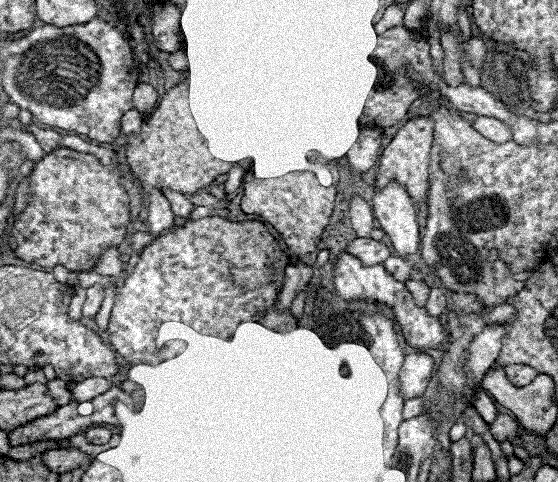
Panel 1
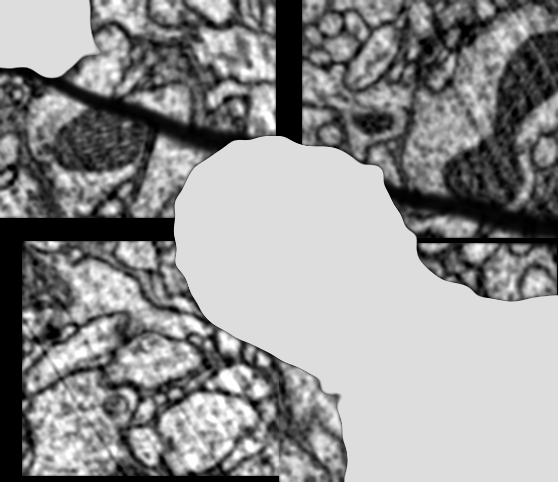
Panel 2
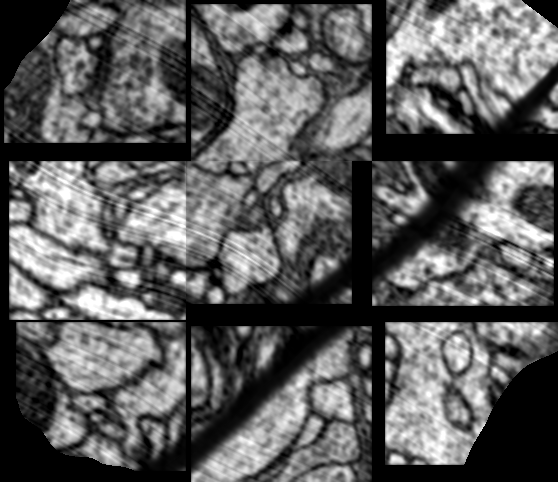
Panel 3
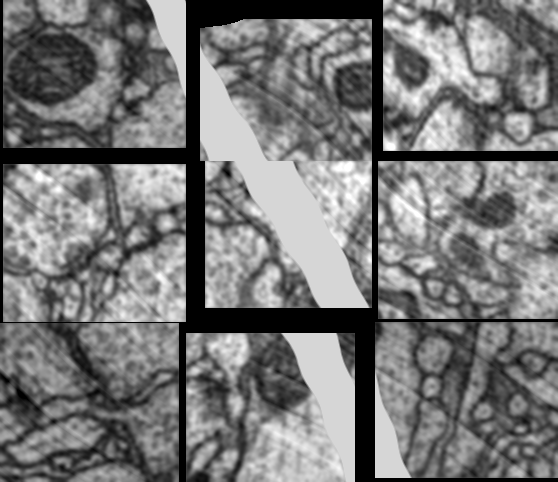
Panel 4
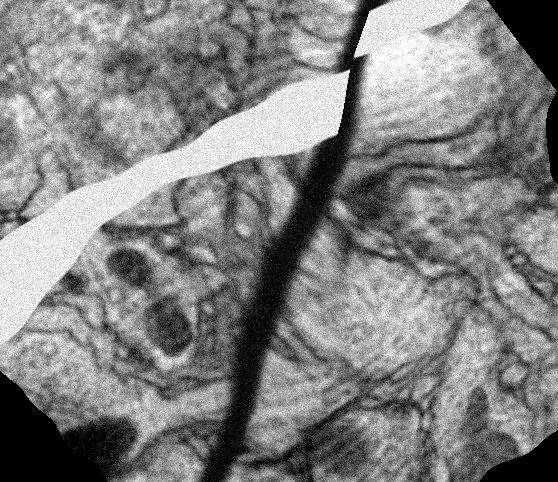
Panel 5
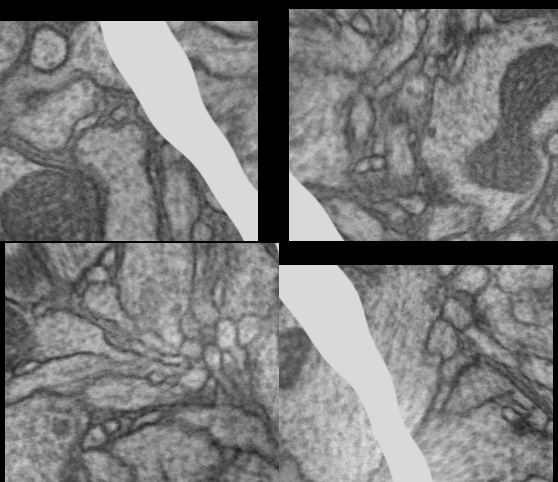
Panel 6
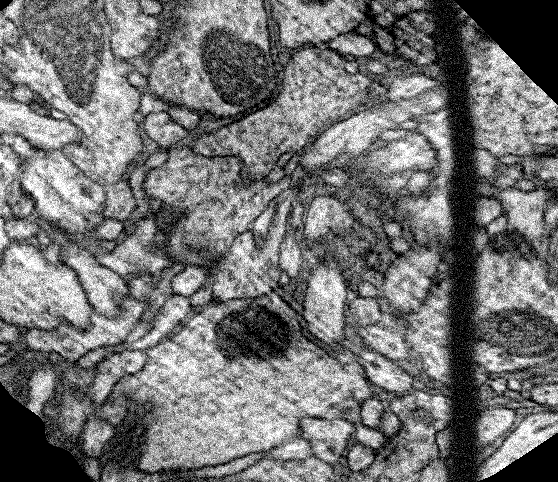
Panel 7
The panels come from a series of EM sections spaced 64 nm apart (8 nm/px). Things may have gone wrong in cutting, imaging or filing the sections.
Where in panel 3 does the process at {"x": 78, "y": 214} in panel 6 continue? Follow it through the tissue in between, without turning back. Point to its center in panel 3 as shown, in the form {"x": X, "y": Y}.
{"x": 165, "y": 65}

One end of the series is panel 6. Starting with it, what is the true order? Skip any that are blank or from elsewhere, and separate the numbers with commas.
6, 2, 7, 3, 5, 4, 1

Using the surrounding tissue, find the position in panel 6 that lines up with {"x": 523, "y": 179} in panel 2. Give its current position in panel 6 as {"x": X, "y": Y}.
{"x": 537, "y": 164}

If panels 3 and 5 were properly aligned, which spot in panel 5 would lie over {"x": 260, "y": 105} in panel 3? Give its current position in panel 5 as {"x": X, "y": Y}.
{"x": 260, "y": 411}

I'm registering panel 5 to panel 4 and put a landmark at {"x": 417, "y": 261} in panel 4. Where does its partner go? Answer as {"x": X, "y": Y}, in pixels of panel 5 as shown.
{"x": 225, "y": 105}

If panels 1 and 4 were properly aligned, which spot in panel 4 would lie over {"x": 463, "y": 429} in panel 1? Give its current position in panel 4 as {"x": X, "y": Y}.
{"x": 480, "y": 413}

